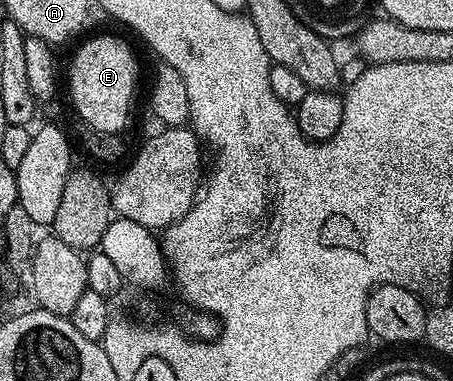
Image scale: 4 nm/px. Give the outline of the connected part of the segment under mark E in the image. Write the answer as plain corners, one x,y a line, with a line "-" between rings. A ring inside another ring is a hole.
93,36
78,46
69,64
69,96
88,127
97,132
124,133
136,92
137,56
127,41
117,36

